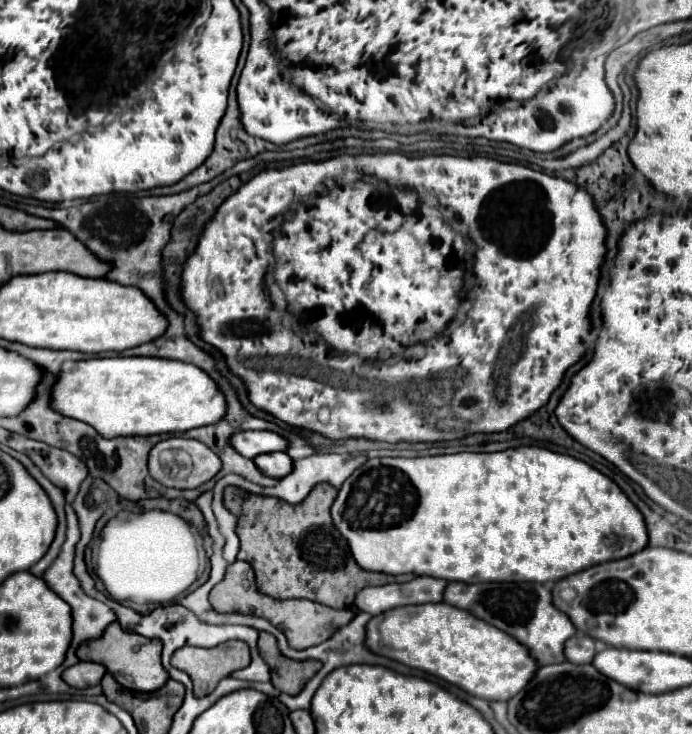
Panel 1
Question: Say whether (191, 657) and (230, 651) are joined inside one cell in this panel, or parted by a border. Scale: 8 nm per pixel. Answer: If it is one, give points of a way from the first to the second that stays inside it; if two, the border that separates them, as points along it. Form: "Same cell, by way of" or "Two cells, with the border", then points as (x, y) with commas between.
Same cell, by way of (212, 661)

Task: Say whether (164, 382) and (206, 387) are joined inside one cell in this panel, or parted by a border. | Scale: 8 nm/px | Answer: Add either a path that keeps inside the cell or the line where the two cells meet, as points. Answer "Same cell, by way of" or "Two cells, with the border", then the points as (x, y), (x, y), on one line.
Same cell, by way of (189, 374)

